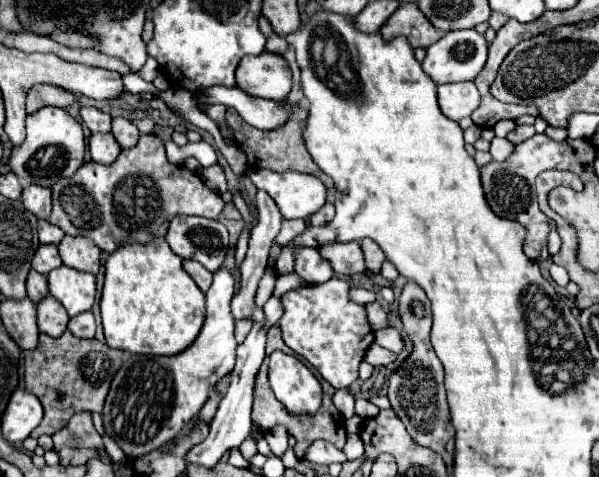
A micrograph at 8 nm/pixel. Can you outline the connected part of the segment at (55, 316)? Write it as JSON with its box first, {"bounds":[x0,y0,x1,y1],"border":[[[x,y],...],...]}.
{"bounds":[37,295,69,337],"border":[[[51,295],[43,297],[37,303],[37,325],[39,325],[41,333],[47,333],[51,337],[59,337],[67,329],[67,321],[69,321],[67,311]]]}

